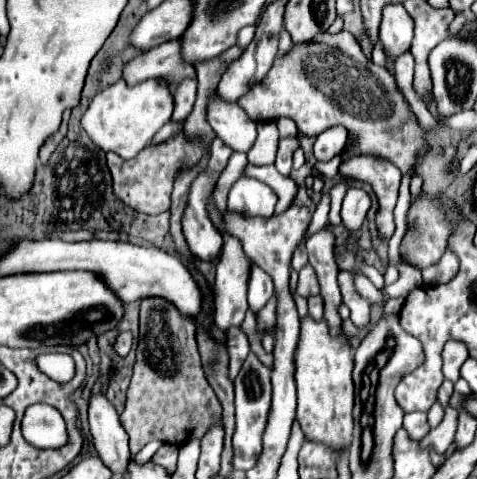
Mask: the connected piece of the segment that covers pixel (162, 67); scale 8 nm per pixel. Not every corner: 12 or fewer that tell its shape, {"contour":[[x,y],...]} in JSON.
{"contour":[[179,40],[139,54],[123,68],[135,86],[165,76],[173,84],[195,78]]}

